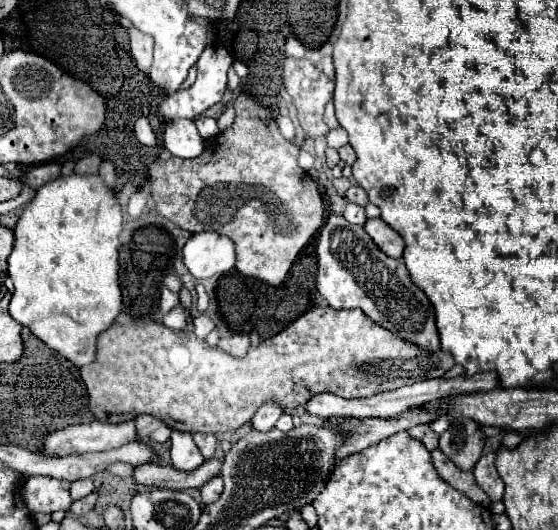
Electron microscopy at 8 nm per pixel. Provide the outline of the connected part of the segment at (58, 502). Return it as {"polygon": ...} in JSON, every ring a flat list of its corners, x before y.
{"polygon":[[32,476,26,480,22,488,22,496,32,514,44,512,52,514,56,510,70,510,70,482,48,478,48,476]]}

